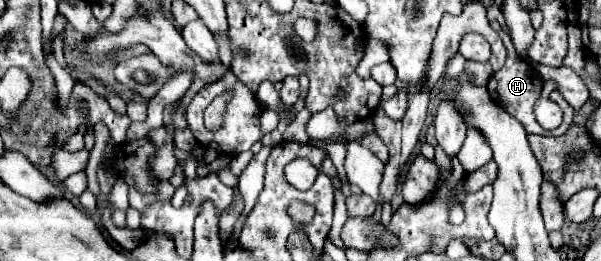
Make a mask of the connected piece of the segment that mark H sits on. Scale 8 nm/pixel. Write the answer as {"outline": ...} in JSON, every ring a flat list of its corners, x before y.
{"outline":[[500,28,500,38,502,38,502,42,504,42,504,46,506,46,506,50,508,50,508,56,506,56,506,64,504,64,504,68,502,70,498,70,498,72,494,72,492,76,490,76,490,80,488,80,488,92,490,92,490,98,498,104,498,106,502,106,512,118,516,118,524,128,526,128,526,132,530,132,530,134,548,134,548,136,560,136,560,134,564,134,566,130,568,130,568,126,572,124,572,116,574,116,574,108,558,94,558,92,554,92,554,102,562,108,562,114,564,114,564,120,562,120,562,124,556,128,556,130,544,130,540,124,538,124,538,120,536,120,536,116,534,116,534,104,536,104,536,100,540,98,540,92,542,92,542,78,540,78,540,74,532,68,532,66,528,66,526,62,522,62,520,60,520,56,516,54,516,50,514,50,514,44,512,44,512,40,510,40,510,36]]}

